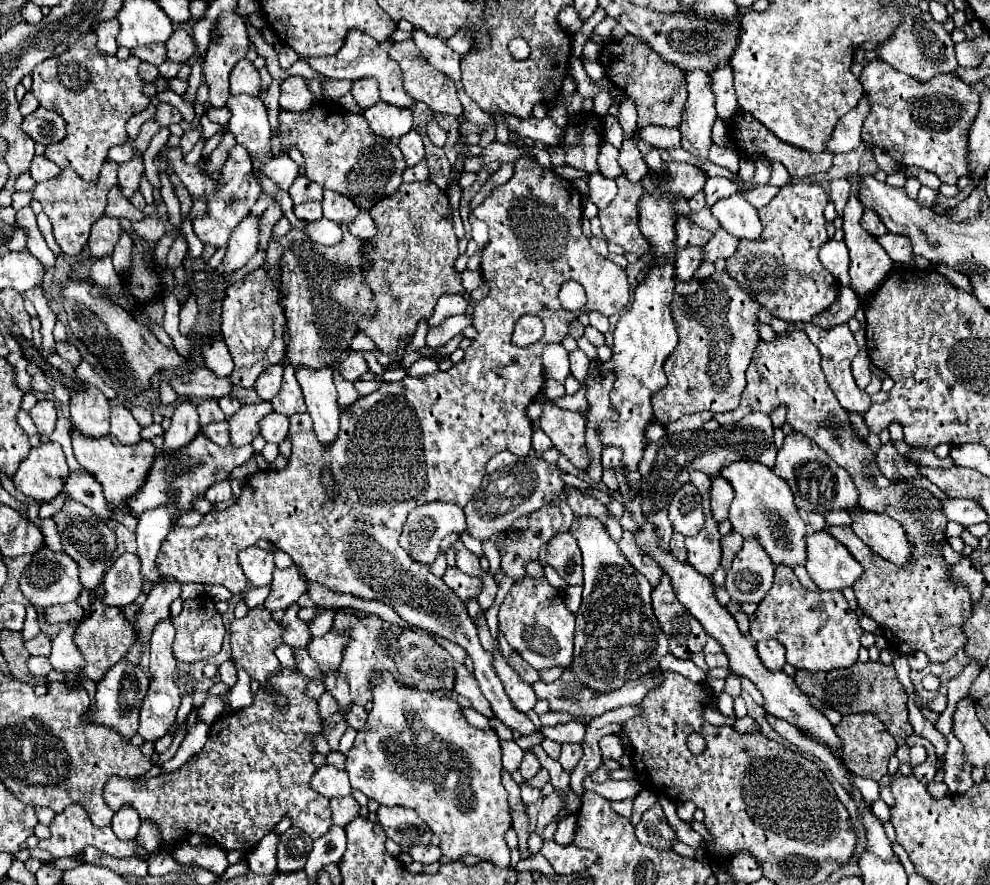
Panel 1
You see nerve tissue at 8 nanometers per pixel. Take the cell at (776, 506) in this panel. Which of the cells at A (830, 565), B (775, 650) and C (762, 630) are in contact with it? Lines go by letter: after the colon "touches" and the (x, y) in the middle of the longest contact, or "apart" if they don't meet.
A: touches (806, 548)
B: apart
C: touches (784, 565)

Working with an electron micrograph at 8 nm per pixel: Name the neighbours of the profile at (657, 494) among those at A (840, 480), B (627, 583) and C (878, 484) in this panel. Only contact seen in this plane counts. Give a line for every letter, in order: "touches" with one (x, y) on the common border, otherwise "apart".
A: touches (774, 459)
B: apart
C: touches (744, 415)

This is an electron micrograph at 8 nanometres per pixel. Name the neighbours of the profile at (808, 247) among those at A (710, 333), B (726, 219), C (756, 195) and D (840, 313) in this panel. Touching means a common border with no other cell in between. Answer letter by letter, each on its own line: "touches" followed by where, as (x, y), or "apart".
A: touches (743, 288)
B: touches (761, 232)
C: touches (770, 199)
D: touches (827, 306)

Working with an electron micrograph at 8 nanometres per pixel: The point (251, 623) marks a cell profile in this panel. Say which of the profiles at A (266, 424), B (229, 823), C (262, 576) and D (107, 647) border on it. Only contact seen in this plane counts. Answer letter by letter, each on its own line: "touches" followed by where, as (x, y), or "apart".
A: apart
B: touches (272, 676)
C: apart
D: apart

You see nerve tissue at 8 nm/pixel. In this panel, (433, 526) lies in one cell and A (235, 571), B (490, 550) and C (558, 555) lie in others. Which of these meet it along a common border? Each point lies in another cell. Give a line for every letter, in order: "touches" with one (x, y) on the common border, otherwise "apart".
A: touches (407, 516)
B: apart
C: apart

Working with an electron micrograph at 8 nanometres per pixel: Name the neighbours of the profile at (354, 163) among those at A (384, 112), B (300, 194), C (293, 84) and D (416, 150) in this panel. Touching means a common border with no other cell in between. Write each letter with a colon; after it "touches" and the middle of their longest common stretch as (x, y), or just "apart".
A: touches (368, 124)
B: touches (313, 181)
C: touches (301, 111)
D: touches (402, 153)

